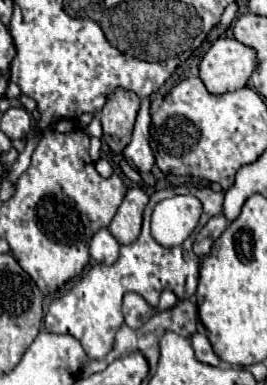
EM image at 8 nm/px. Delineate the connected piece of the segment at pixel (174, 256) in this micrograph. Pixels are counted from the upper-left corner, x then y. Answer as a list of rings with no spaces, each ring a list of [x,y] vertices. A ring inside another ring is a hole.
[[[187,187],[162,188],[153,192],[151,198],[149,198],[149,204],[145,206],[145,212],[143,212],[143,228],[141,228],[139,238],[129,246],[121,246],[119,258],[117,258],[115,264],[111,264],[111,266],[93,264],[81,280],[77,280],[69,290],[65,290],[65,294],[57,294],[51,300],[49,310],[43,318],[45,328],[49,332],[55,332],[55,334],[75,336],[81,342],[81,346],[85,348],[85,352],[91,360],[101,360],[111,350],[115,334],[123,324],[121,298],[123,298],[125,292],[141,294],[153,308],[156,308],[159,304],[159,296],[165,290],[165,286],[179,300],[191,298],[197,290],[199,262],[201,262],[199,256],[195,256],[195,252],[193,252],[195,234],[189,236],[181,246],[165,250],[153,240],[153,236],[149,232],[151,212],[153,212],[155,204],[163,198],[187,192],[189,192]]]

